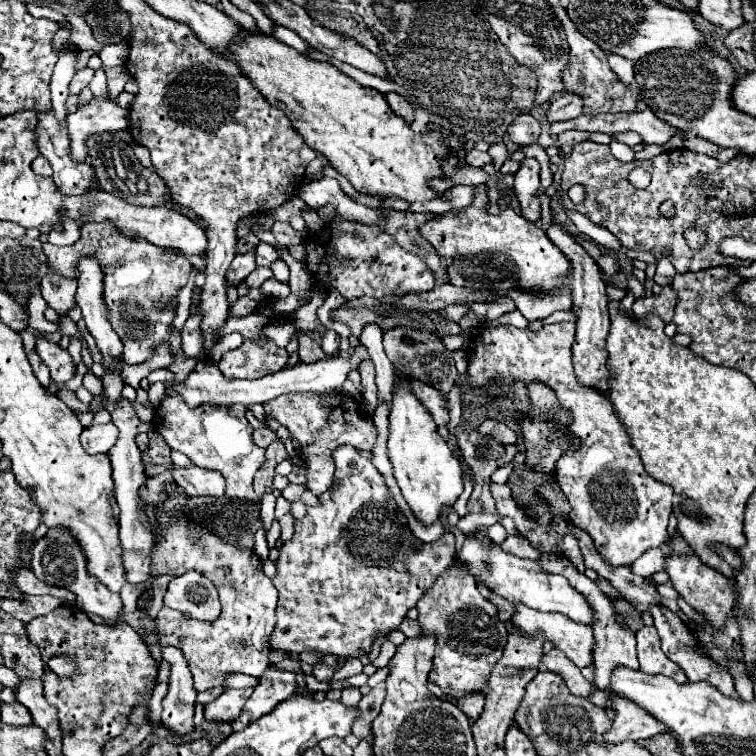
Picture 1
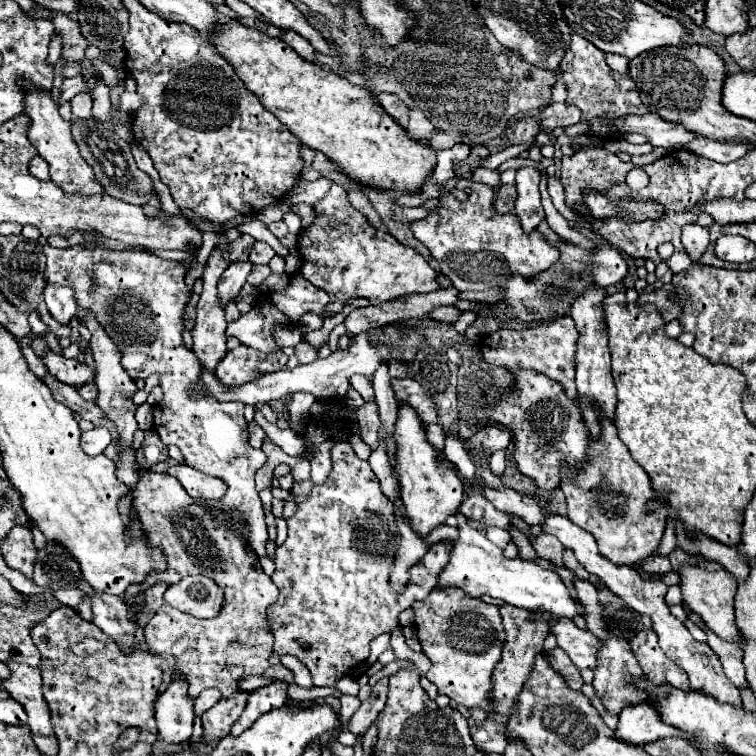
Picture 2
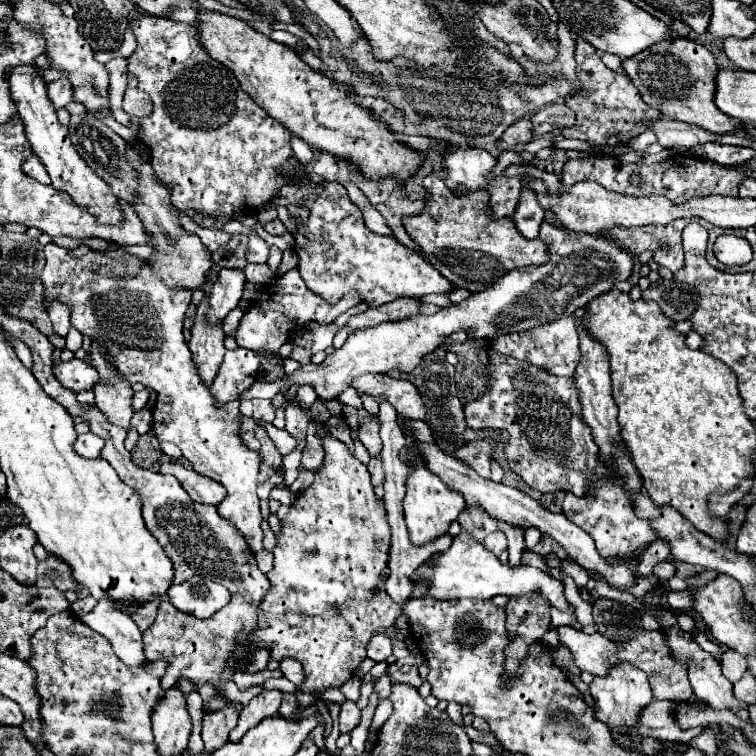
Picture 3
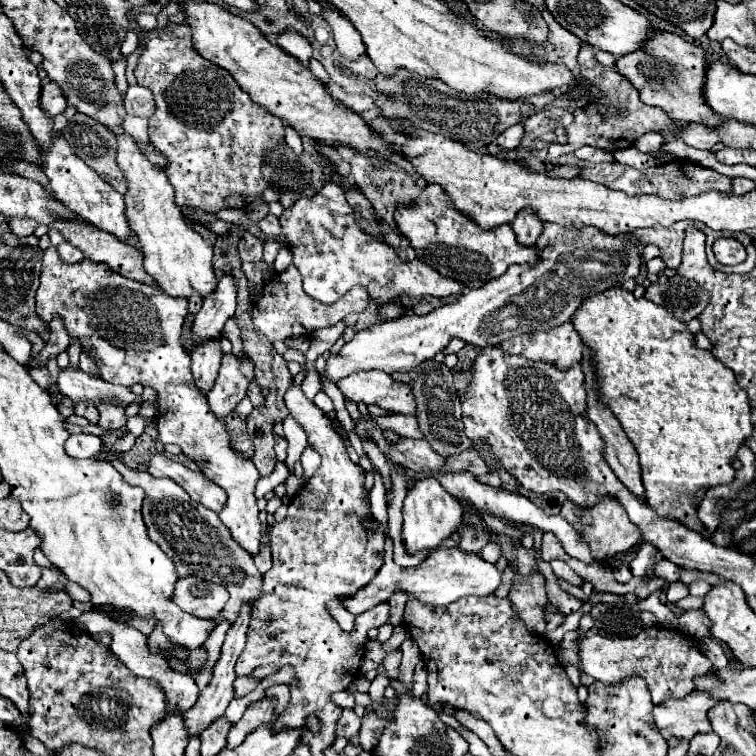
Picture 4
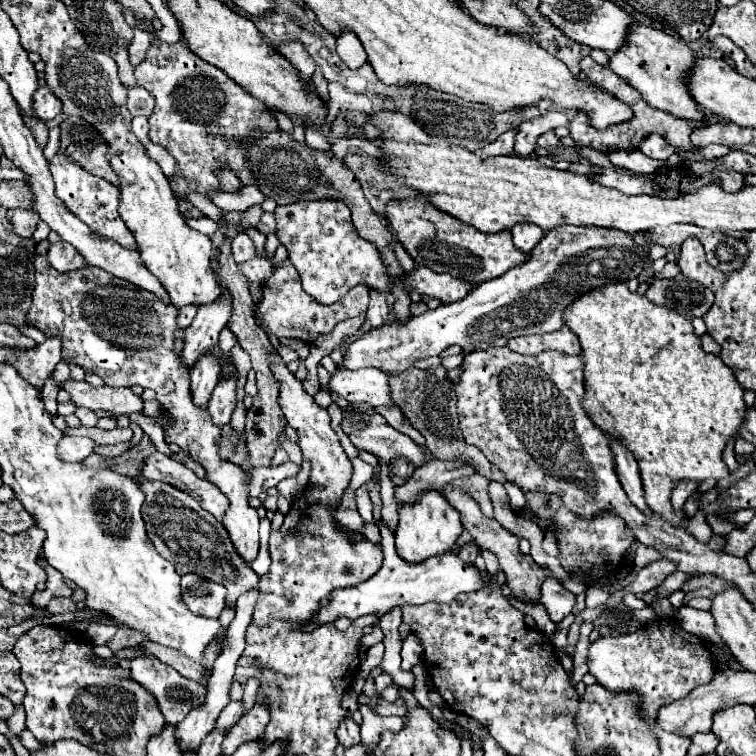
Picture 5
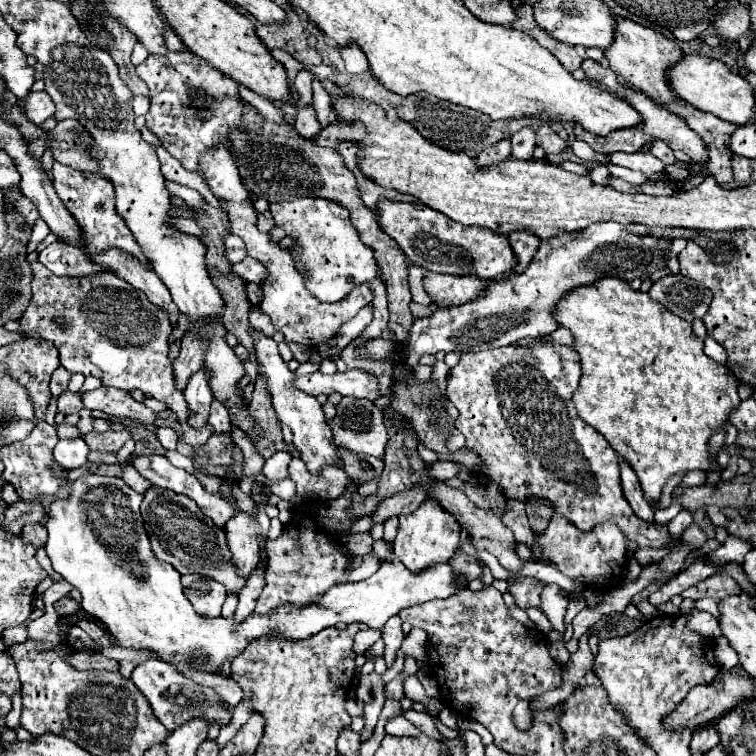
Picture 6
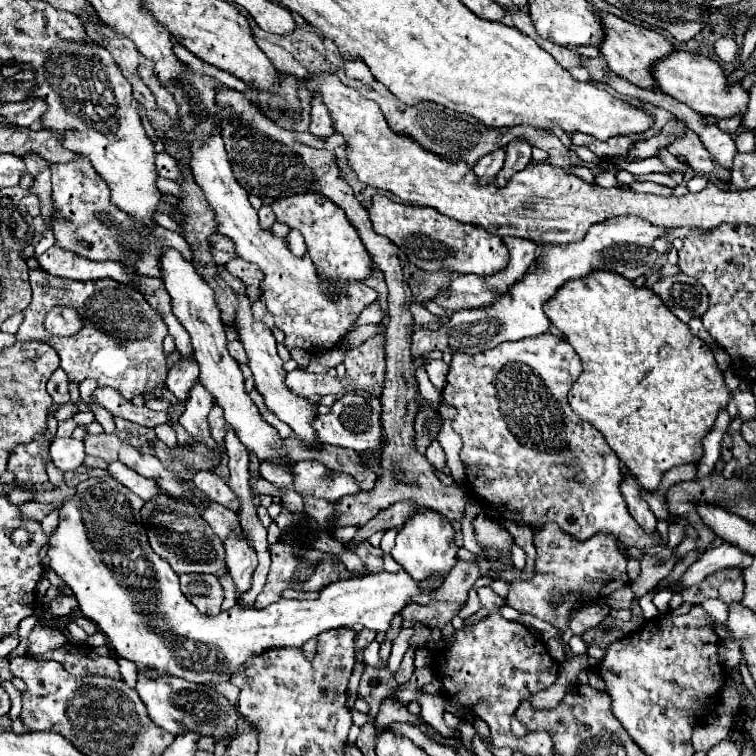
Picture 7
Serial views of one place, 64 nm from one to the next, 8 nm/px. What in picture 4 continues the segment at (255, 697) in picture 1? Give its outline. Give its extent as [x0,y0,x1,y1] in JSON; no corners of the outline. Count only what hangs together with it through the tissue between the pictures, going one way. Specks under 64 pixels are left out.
[226,698,274,748]

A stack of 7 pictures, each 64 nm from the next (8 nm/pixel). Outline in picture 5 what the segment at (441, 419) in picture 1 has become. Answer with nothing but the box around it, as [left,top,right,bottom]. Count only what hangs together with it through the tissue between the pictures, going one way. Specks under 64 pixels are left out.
[328,368,392,406]

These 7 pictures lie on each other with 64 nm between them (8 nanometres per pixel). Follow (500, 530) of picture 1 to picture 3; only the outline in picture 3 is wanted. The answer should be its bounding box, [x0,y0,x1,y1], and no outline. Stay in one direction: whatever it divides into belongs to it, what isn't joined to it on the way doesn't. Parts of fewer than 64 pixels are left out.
[484,532,508,556]

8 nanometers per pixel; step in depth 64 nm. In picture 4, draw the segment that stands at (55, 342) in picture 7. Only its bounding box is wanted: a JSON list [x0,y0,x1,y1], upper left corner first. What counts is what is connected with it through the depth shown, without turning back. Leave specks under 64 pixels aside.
[36,248,260,556]

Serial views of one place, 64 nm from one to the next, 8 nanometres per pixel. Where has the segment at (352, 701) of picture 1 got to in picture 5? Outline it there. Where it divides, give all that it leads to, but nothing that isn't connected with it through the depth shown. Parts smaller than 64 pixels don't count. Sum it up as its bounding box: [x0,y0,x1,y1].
[338,718,360,748]

